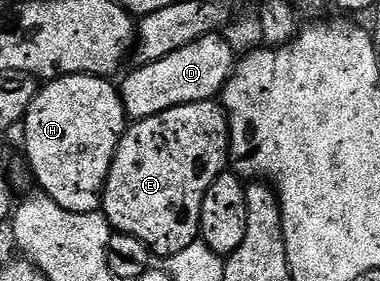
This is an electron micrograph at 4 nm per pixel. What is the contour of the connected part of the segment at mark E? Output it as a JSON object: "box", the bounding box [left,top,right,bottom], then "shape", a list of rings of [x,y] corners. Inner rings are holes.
{"box":[101,100,230,260],"shape":[[[215,100],[181,104],[177,108],[157,112],[157,116],[132,121],[117,144],[109,176],[103,185],[101,213],[106,225],[112,231],[137,236],[137,240],[144,242],[156,259],[166,260],[189,248],[189,244],[199,238],[201,200],[205,200],[209,184],[228,169],[230,149],[227,114]]]}

